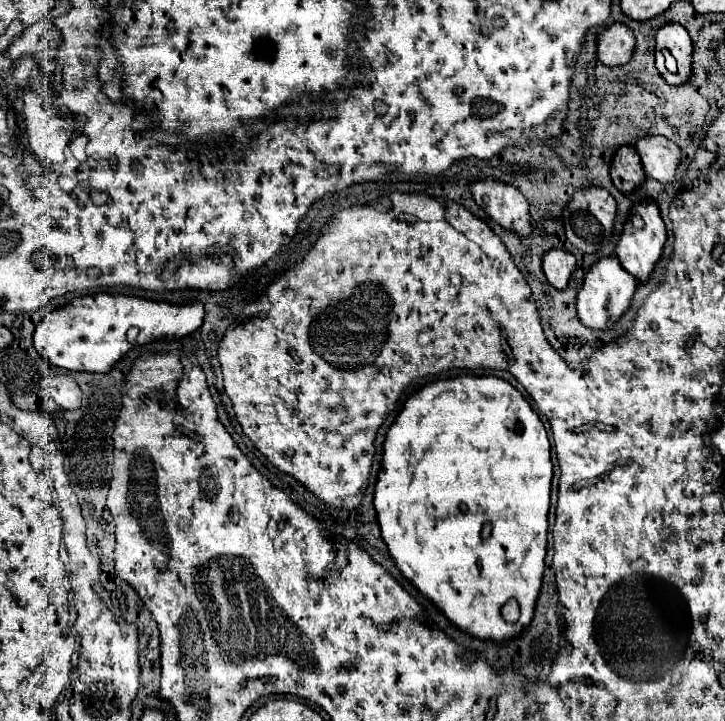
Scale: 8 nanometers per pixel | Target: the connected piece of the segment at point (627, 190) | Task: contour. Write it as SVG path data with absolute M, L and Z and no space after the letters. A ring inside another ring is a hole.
M624 145L616 151L610 167L610 177L616 189L624 195L630 195L646 181L642 161L638 157L638 151L632 145Z

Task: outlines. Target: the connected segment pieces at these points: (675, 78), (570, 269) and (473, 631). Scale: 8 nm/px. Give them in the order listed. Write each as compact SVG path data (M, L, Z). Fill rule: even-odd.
M670 23L656 33L656 69L662 75L662 79L668 81L670 85L686 85L692 79L692 71L694 71L692 55L694 55L692 39L682 25ZM662 49L668 49L670 55L676 59L678 63L676 73L670 73L666 69Z
M552 249L544 255L544 275L556 289L566 289L572 273L576 271L576 257L564 249Z
M456 377L456 379L444 379L426 385L422 391L412 395L392 427L386 433L384 441L384 457L382 457L382 469L378 473L376 493L374 493L374 507L378 513L378 523L382 529L382 539L390 549L392 559L396 561L396 567L402 571L402 575L426 597L430 599L446 619L462 629L464 633L470 633L472 637L482 637L482 641L494 641L494 643L508 643L514 641L514 637L520 637L526 627L530 625L536 609L536 601L542 587L544 577L544 555L546 555L546 529L548 529L548 509L550 509L550 481L552 481L552 461L550 461L550 443L548 433L536 415L532 411L530 403L522 397L518 389L514 389L508 381L498 377ZM490 525L490 537L482 539L482 527ZM508 599L516 599L520 603L520 619L516 623L508 623L500 609Z

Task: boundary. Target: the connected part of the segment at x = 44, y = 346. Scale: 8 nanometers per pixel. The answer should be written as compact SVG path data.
M86 295L76 297L70 305L52 311L34 331L34 347L56 367L74 373L108 373L131 349L126 341L126 331L132 327L140 329L138 347L152 341L174 341L182 339L200 329L204 319L202 303L170 305L154 303L132 295Z

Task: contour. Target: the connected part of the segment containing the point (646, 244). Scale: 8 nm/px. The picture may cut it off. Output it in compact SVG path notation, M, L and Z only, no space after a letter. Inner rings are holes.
M644 201L644 203L636 205L632 213L638 215L638 217L644 221L644 227L638 229L638 227L632 223L632 219L628 219L626 225L624 225L622 237L620 237L618 245L616 245L616 255L618 255L618 259L620 259L620 263L622 263L622 267L624 267L630 275L634 275L634 279L638 279L638 283L646 283L646 281L650 279L656 263L658 263L660 257L662 257L664 243L666 243L666 225L664 225L664 221L662 221L662 217L660 217L660 209L658 209L658 205L656 205L654 201Z

